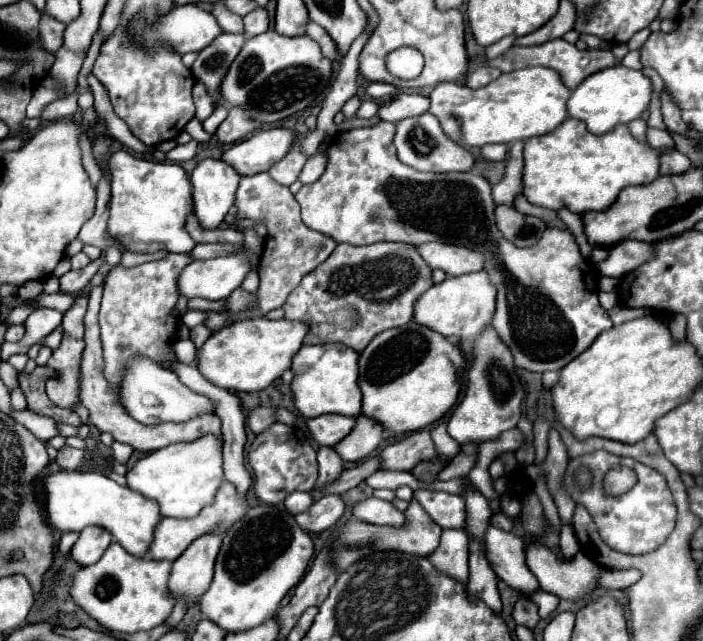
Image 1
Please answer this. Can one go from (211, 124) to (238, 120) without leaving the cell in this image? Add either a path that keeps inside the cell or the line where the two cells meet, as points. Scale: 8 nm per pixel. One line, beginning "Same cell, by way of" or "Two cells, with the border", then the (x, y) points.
Two cells, with the border (214, 136), (214, 133), (217, 131), (217, 128), (219, 128), (219, 126), (227, 119), (229, 109)

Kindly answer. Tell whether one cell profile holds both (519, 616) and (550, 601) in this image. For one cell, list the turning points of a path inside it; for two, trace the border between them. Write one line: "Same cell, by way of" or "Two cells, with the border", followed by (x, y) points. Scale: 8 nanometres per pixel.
Two cells, with the border (527, 596), (527, 600), (532, 600), (537, 605), (539, 616), (542, 619)

